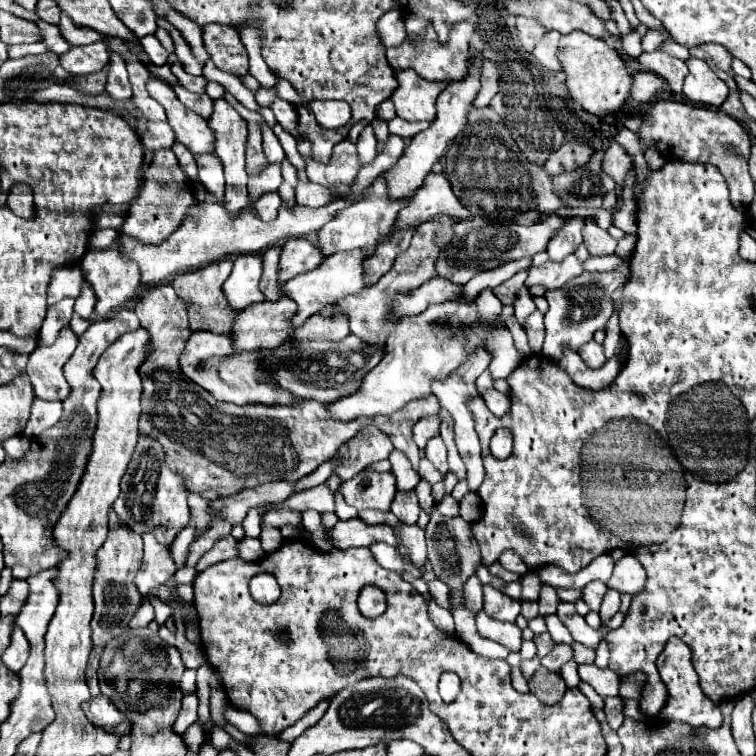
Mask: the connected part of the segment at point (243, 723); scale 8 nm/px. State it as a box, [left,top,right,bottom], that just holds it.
[224,706,260,734]

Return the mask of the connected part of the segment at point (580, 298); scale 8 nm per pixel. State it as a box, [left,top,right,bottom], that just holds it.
[542,284,614,362]

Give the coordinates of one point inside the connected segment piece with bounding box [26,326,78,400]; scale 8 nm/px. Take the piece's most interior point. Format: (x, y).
(45, 364)

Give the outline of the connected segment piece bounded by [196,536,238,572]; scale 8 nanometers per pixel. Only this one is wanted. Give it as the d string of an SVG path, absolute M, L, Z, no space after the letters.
M228 536L228 538L224 538L222 542L216 542L216 546L202 556L202 560L198 562L196 570L202 572L204 568L208 568L208 566L212 566L212 564L218 564L218 562L222 562L222 560L236 558L236 556L238 556L238 540L232 538L232 536Z

